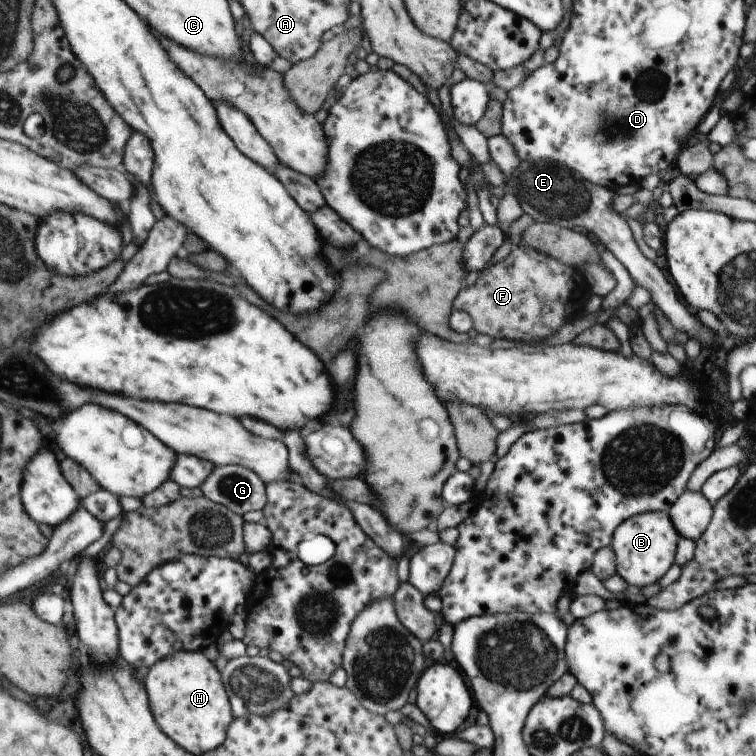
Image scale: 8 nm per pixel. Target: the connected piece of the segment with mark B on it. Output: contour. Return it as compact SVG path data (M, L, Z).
M649 511L629 517L612 534L609 546L615 558L616 574L621 576L627 585L639 588L657 582L673 564L675 544L677 530L668 512Z

